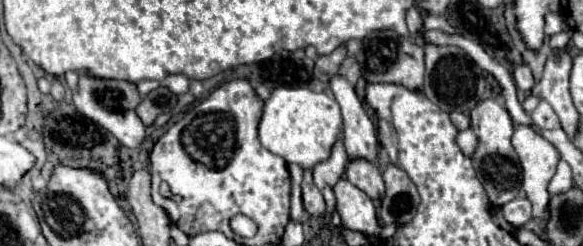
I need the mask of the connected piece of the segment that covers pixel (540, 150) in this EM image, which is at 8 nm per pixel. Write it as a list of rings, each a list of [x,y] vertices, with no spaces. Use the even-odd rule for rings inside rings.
[[[518,125],[514,135],[512,135],[512,145],[516,149],[516,155],[522,165],[522,189],[526,193],[526,199],[532,203],[532,217],[538,221],[548,221],[550,219],[550,193],[548,193],[548,183],[556,171],[556,163],[560,161],[560,153],[552,143],[548,143],[540,133],[526,125]]]

